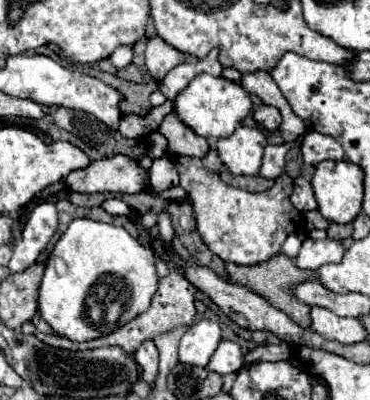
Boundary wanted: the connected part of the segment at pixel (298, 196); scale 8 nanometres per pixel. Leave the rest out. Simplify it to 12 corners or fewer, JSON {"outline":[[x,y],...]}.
{"outline":[[295,178],[293,206],[299,212],[317,210],[311,184]]}

